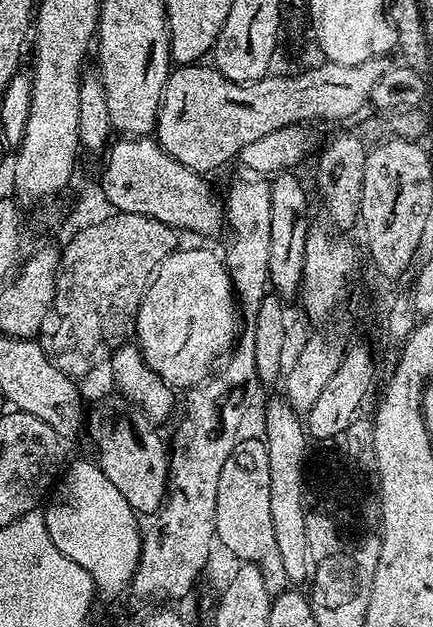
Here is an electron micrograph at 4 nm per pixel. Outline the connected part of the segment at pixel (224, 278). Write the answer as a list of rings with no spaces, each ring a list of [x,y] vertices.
[[[178,248],[170,256],[166,256],[166,260],[162,260],[160,269],[148,286],[134,319],[134,342],[139,346],[145,364],[166,385],[173,388],[191,388],[200,385],[209,377],[217,363],[233,349],[238,337],[236,318],[238,322],[238,303],[232,288],[232,277],[228,274],[223,257],[217,251],[215,254],[212,250]]]

